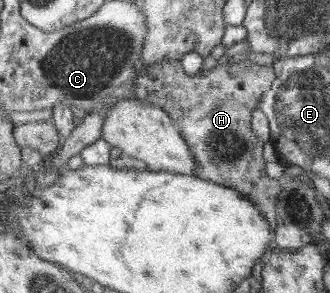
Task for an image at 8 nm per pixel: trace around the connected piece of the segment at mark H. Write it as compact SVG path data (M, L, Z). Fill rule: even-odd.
M170 59L170 62L159 61L151 65L146 70L137 91L142 100L162 106L180 127L181 134L185 137L196 164L198 164L196 176L234 188L240 194L243 193L249 202L259 206L263 216L269 220L272 231L277 226L277 202L281 194L281 184L277 179L267 176L267 166L265 166L267 161L263 158L265 141L256 135L252 127L252 118L255 109L260 106L262 96L271 90L275 79L276 72L273 65L262 66L249 60L239 61L233 65L228 63L216 65L210 71L189 74L185 72L181 60Z

